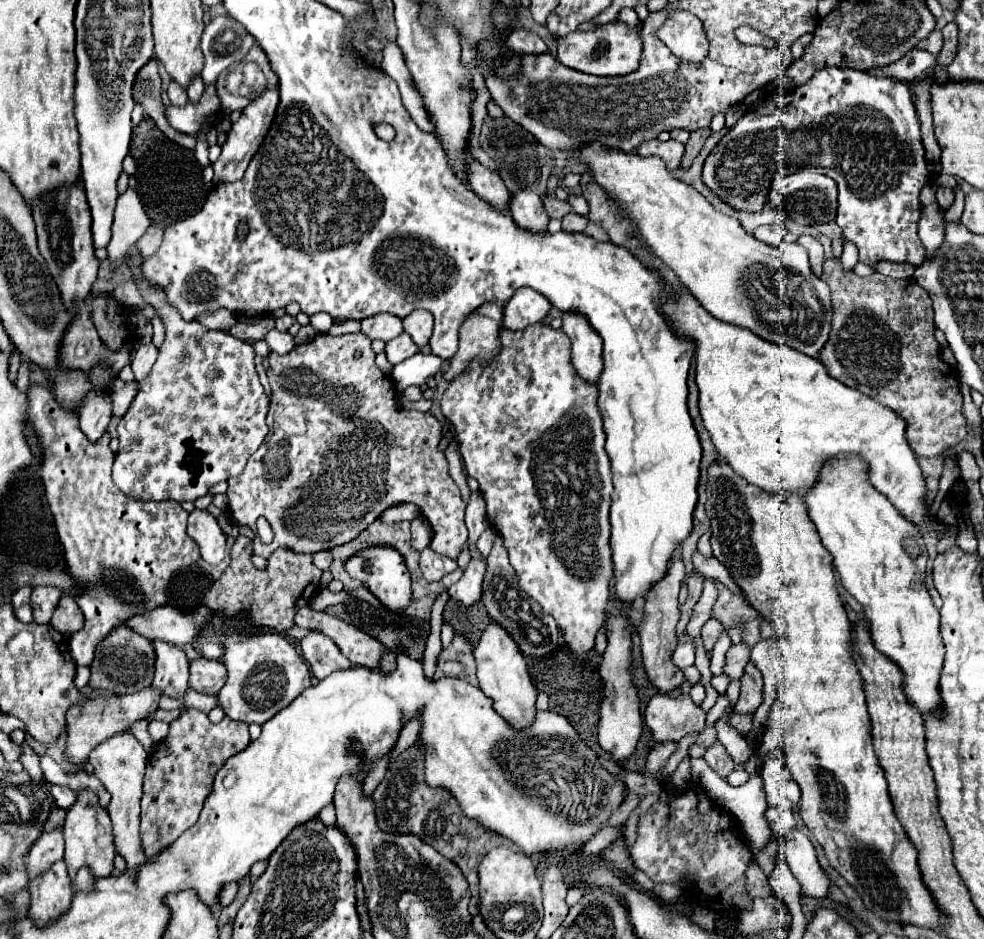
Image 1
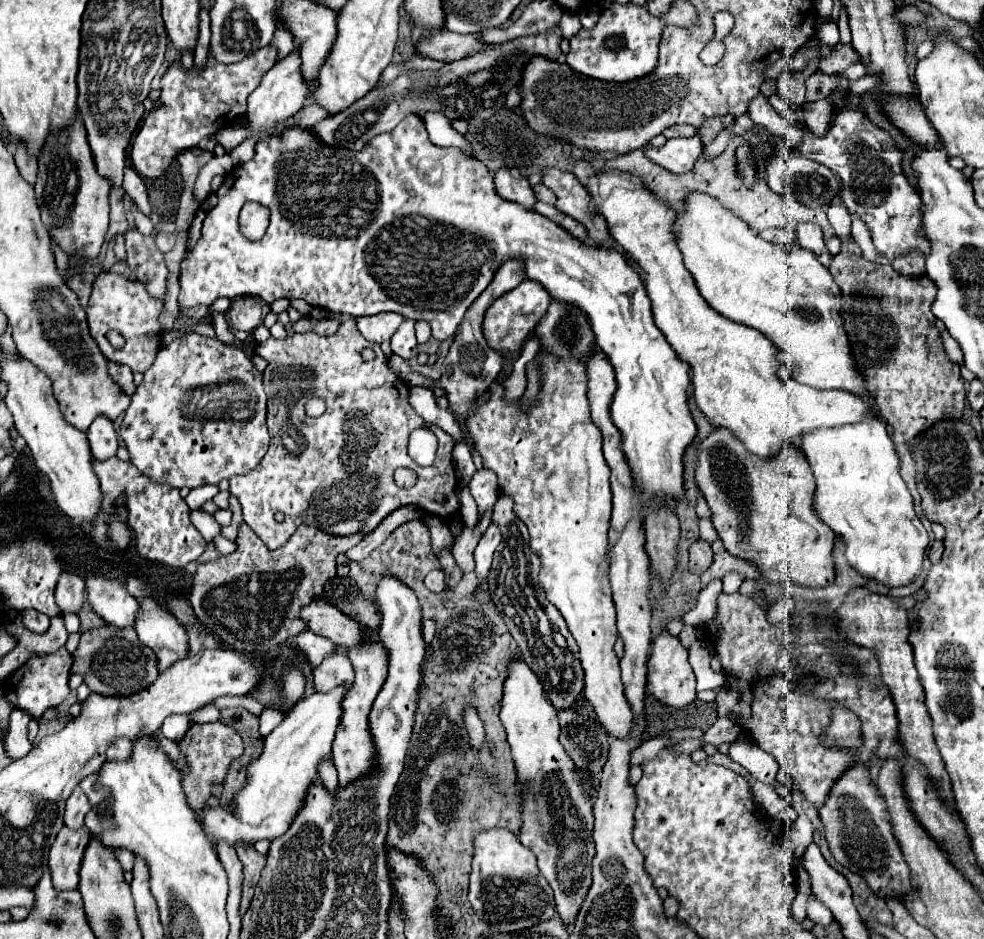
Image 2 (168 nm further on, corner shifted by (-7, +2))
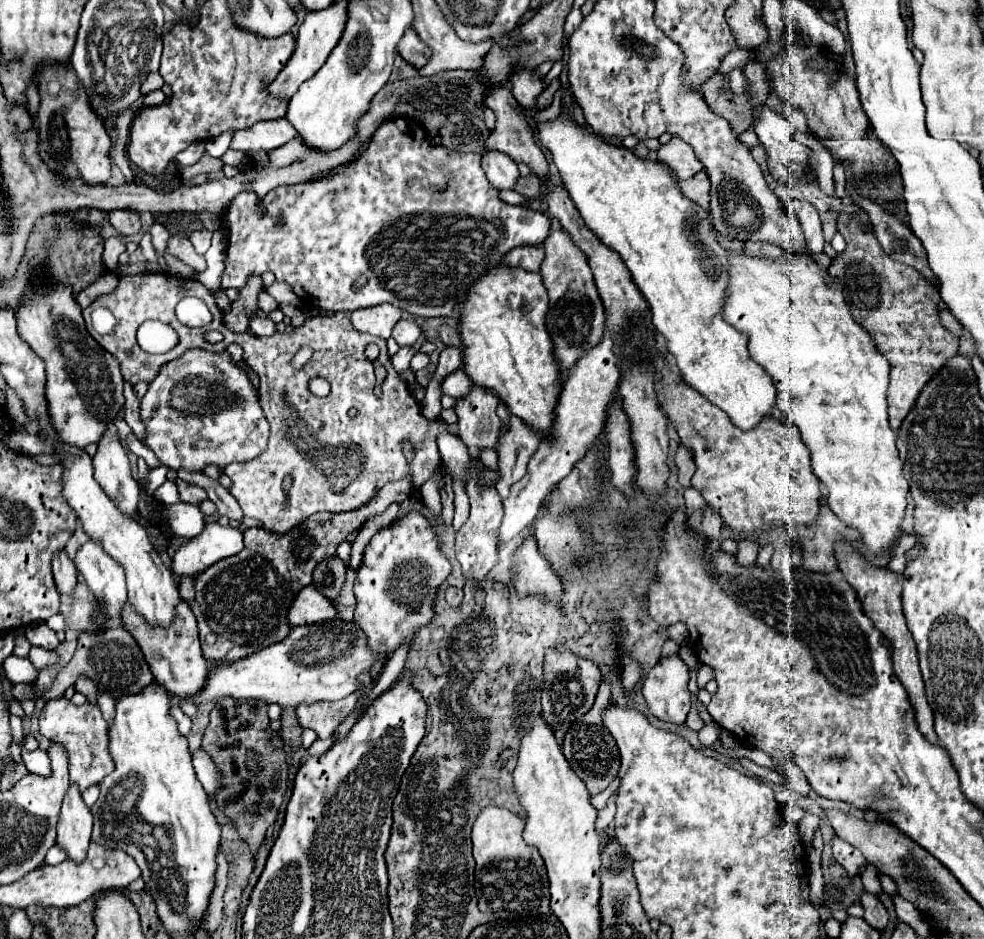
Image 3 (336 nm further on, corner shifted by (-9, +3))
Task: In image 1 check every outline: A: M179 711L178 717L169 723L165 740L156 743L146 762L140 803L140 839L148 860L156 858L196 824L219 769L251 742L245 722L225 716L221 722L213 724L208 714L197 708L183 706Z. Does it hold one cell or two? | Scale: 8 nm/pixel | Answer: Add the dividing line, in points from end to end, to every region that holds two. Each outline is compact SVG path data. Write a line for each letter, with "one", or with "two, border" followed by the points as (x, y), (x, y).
A: one

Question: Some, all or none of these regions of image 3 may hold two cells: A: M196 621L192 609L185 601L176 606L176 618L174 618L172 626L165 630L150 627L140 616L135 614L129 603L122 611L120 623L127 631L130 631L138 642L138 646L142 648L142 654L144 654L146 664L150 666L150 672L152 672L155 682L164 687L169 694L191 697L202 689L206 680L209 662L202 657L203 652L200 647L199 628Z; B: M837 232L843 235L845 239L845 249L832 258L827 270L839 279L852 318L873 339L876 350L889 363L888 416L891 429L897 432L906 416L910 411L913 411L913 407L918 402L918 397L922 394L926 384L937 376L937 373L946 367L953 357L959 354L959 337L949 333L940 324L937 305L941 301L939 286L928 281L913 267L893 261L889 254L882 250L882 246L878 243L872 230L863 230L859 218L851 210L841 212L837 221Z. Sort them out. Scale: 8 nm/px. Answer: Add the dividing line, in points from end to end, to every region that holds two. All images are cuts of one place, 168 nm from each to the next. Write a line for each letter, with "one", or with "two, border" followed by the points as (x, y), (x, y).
A: one
B: one

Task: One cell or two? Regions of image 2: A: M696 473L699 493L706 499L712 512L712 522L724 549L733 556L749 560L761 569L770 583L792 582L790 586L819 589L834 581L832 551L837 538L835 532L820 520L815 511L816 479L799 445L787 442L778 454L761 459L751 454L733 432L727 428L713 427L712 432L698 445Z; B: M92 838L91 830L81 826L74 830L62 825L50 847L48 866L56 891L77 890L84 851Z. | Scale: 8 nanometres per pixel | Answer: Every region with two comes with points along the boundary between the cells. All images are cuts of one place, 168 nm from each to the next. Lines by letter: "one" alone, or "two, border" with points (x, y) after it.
A: one
B: one

